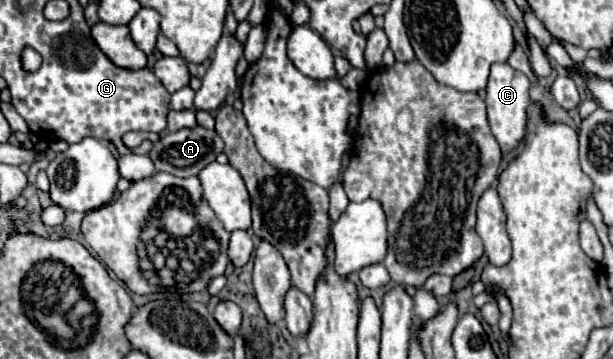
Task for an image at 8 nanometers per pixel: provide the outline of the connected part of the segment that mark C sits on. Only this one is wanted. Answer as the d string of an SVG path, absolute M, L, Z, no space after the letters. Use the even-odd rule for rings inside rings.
M493 63L489 83L487 83L487 115L491 123L491 131L501 147L503 153L509 153L515 149L523 135L525 135L525 123L527 123L527 107L531 103L529 99L529 79L525 73L513 69L509 63Z

